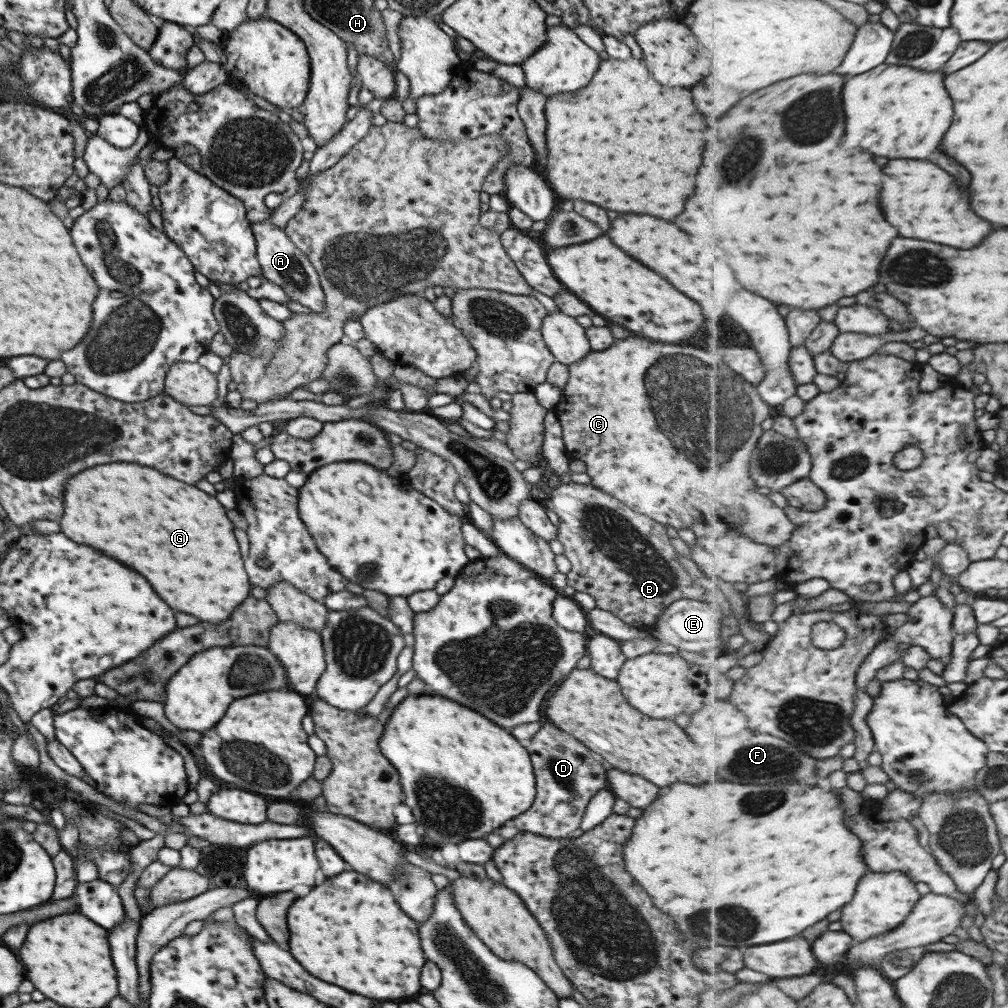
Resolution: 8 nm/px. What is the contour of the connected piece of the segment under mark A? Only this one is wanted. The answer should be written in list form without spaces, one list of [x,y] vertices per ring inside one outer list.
[[[268,218],[263,222],[251,222],[250,229],[255,239],[261,278],[279,286],[290,300],[309,308],[310,312],[323,312],[324,292],[318,274],[308,258],[285,236],[282,229],[271,224]]]

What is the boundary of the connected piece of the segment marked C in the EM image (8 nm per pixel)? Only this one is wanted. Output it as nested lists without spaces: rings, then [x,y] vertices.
[[[623,338],[615,339],[611,346],[602,351],[589,351],[581,360],[568,364],[568,378],[565,382],[560,401],[554,406],[553,411],[559,424],[561,425],[562,441],[564,451],[568,460],[581,460],[585,464],[585,474],[590,478],[590,484],[619,500],[626,507],[633,509],[635,512],[648,516],[650,520],[663,526],[671,526],[680,532],[681,535],[691,535],[695,530],[702,528],[708,534],[724,534],[728,532],[739,532],[743,536],[767,544],[775,548],[787,547],[789,540],[792,540],[793,532],[797,531],[788,513],[783,508],[775,506],[767,495],[769,490],[765,487],[757,486],[757,481],[749,477],[749,460],[753,460],[753,452],[757,452],[757,444],[763,430],[763,422],[771,417],[771,405],[762,399],[762,396],[754,384],[744,379],[733,368],[727,366],[725,357],[721,352],[711,354],[709,349],[701,352],[701,348],[693,346],[677,346],[677,344],[659,344],[659,342],[649,342],[643,338]]]

